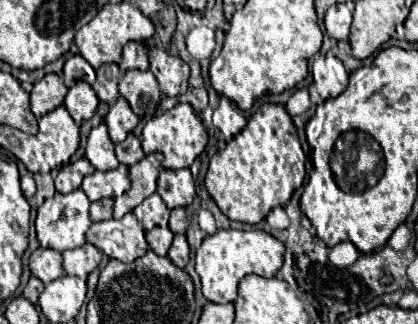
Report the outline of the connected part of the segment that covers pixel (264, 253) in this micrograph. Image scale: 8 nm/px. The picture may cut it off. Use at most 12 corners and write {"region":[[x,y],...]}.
{"region":[[217,231],[195,271],[211,303],[233,303],[245,275],[273,277],[285,245],[273,235]]}

